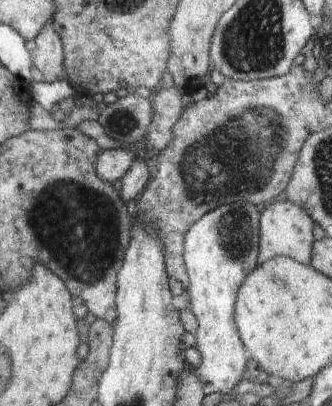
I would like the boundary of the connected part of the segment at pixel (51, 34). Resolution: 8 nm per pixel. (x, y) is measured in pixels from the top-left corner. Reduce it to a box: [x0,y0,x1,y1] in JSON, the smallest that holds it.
[32,23,64,81]

